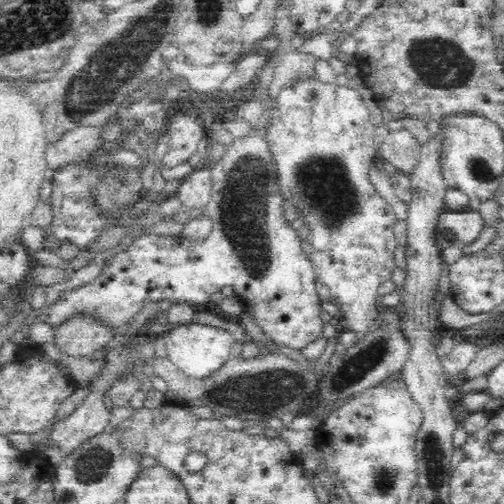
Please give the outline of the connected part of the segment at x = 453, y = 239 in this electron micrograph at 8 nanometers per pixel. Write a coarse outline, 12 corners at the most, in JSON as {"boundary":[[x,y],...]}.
{"boundary":[[444,209],[431,239],[440,252],[469,248],[483,228],[476,209]]}

